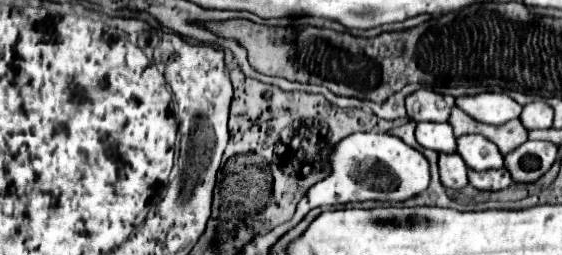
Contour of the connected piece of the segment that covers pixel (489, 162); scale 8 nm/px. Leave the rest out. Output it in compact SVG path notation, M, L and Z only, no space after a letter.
M481 135L459 137L457 139L457 153L463 157L463 161L469 165L469 169L475 169L475 171L503 167L503 155L499 153L497 145L483 139Z

